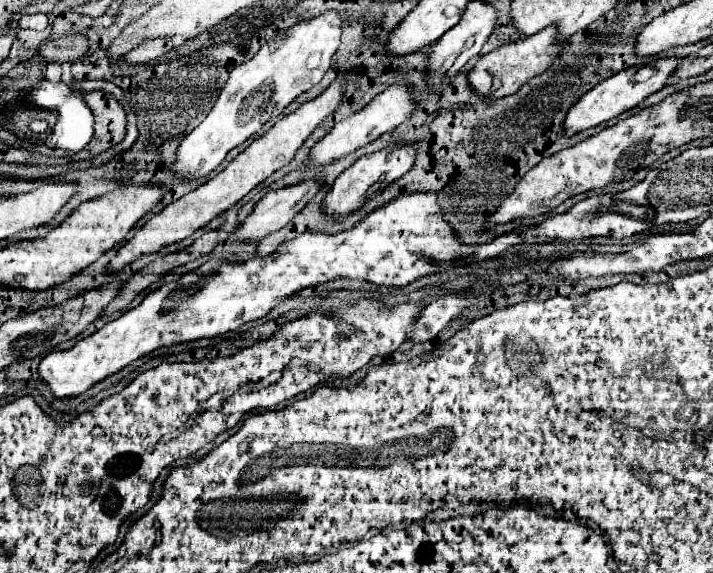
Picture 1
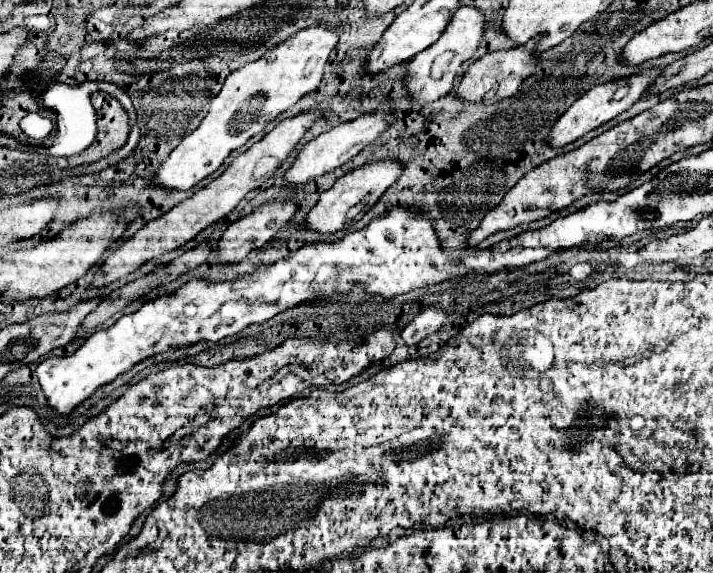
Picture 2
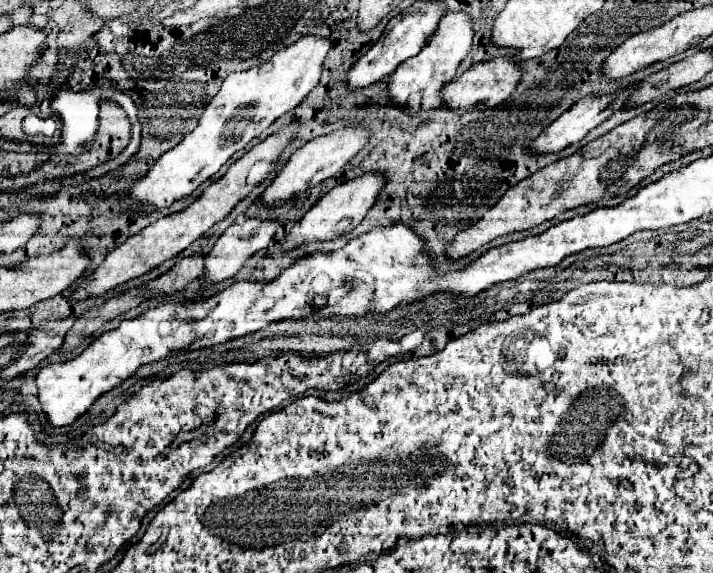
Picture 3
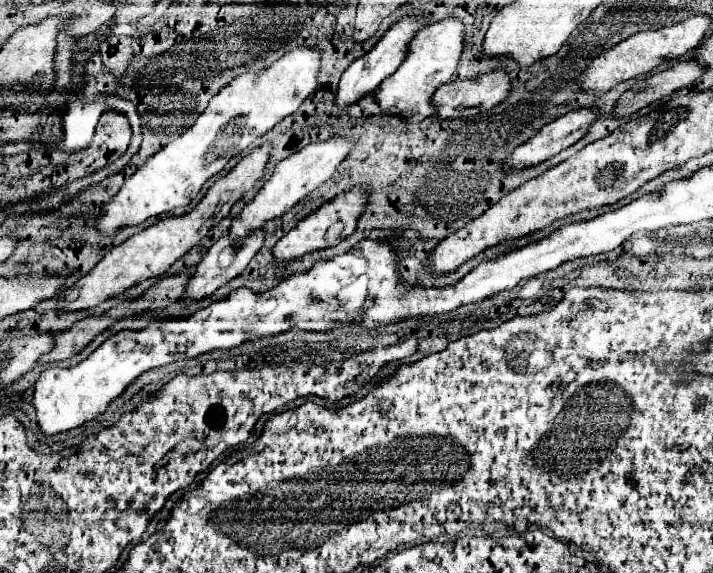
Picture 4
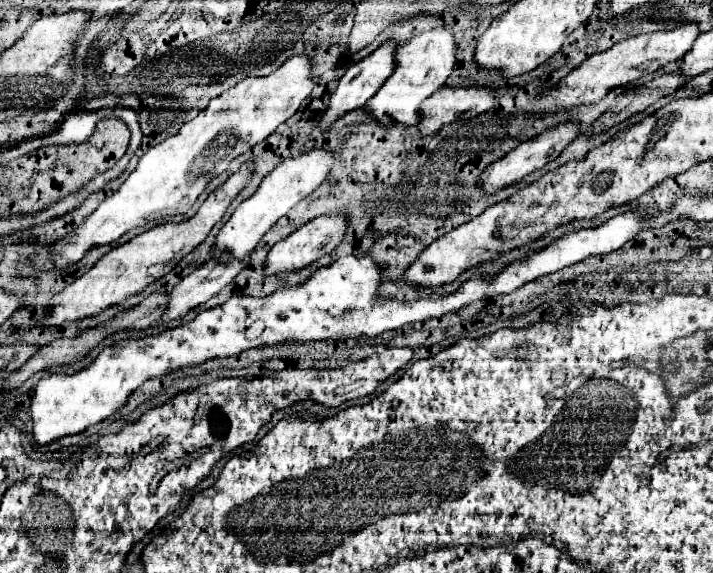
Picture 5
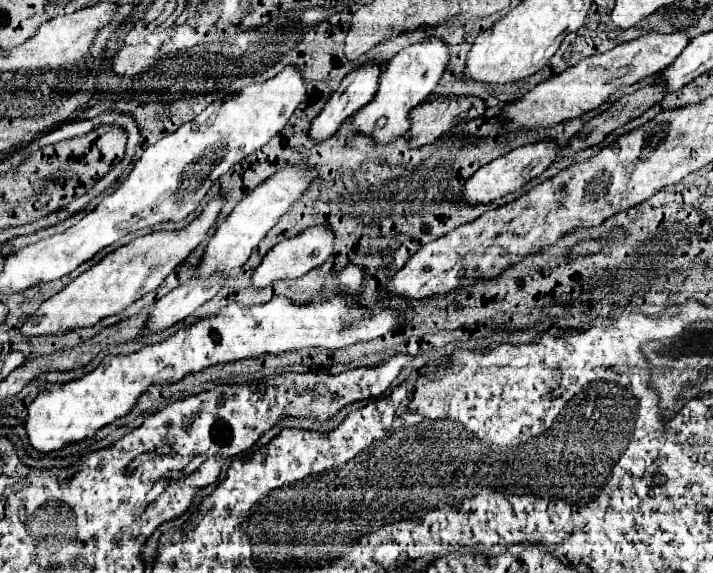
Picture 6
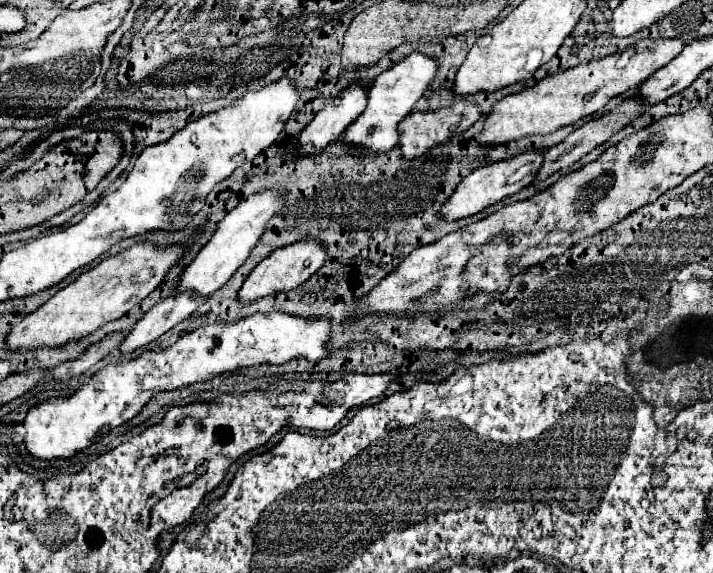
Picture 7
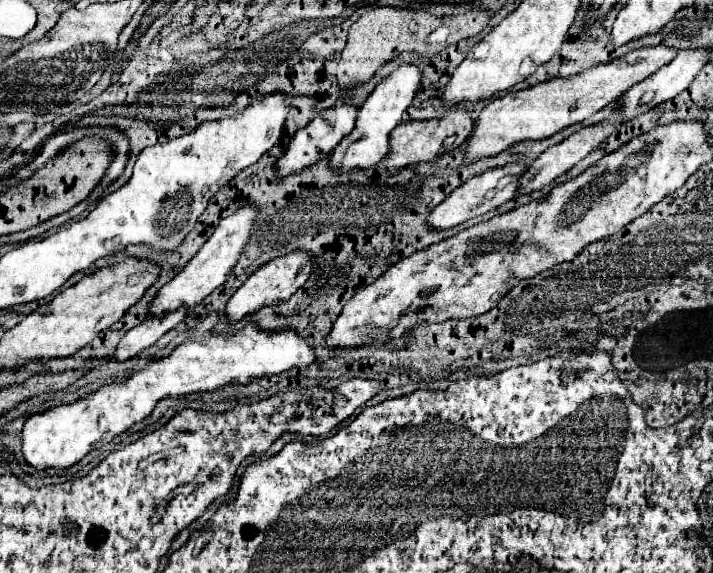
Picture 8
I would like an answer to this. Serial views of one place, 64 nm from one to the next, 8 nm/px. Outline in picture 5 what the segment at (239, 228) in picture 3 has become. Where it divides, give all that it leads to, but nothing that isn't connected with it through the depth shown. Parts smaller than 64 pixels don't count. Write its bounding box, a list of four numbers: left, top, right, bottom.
[162,260,246,322]

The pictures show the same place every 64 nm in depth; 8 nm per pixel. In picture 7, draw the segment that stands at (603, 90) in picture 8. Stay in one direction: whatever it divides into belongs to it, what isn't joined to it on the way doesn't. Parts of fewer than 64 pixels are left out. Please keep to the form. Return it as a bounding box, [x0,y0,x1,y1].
[478,40,684,146]

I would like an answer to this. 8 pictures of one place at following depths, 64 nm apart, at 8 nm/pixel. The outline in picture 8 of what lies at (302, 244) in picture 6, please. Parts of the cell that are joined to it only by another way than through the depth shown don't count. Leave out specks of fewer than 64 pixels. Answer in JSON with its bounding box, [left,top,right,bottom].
[224,250,312,324]

